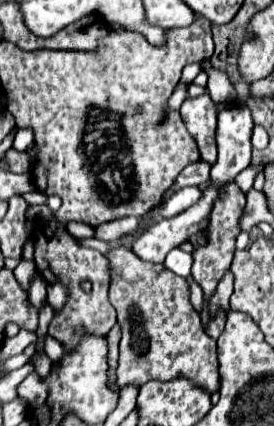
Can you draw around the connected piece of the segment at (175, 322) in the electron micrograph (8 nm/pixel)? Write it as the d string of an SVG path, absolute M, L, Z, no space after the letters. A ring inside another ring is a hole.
M128 246L106 256L110 260L112 284L110 302L118 312L122 328L118 386L142 386L148 380L170 380L186 376L204 386L210 394L220 388L216 340L202 330L198 312L190 302L190 286L184 278L170 272L164 264L142 262Z

